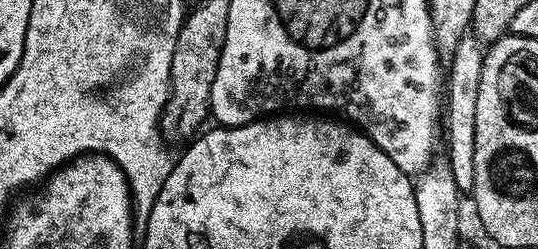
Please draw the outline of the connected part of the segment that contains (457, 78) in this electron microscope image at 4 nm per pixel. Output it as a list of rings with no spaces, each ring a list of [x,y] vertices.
[[[472,35],[465,36],[455,47],[452,57],[447,61],[447,90],[443,95],[443,119],[446,123],[447,137],[449,133],[449,157],[447,164],[451,171],[451,179],[455,179],[458,194],[469,195],[475,183],[475,110],[479,99],[479,79],[483,75],[483,45]]]

